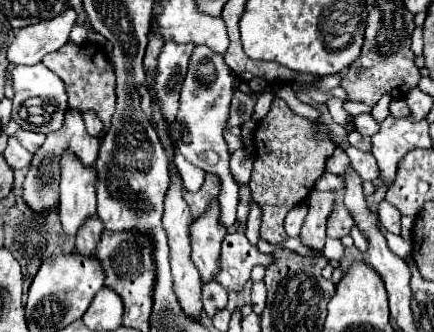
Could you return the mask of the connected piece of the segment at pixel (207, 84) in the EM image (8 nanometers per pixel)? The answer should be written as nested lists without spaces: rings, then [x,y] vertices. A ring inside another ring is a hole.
[[[195,45],[189,59],[189,71],[183,83],[181,107],[175,123],[175,139],[183,157],[203,171],[215,171],[219,177],[223,177],[225,187],[235,185],[229,171],[229,151],[223,141],[223,131],[227,127],[225,121],[229,117],[229,105],[233,97],[233,83],[235,75],[223,57],[205,45]]]

